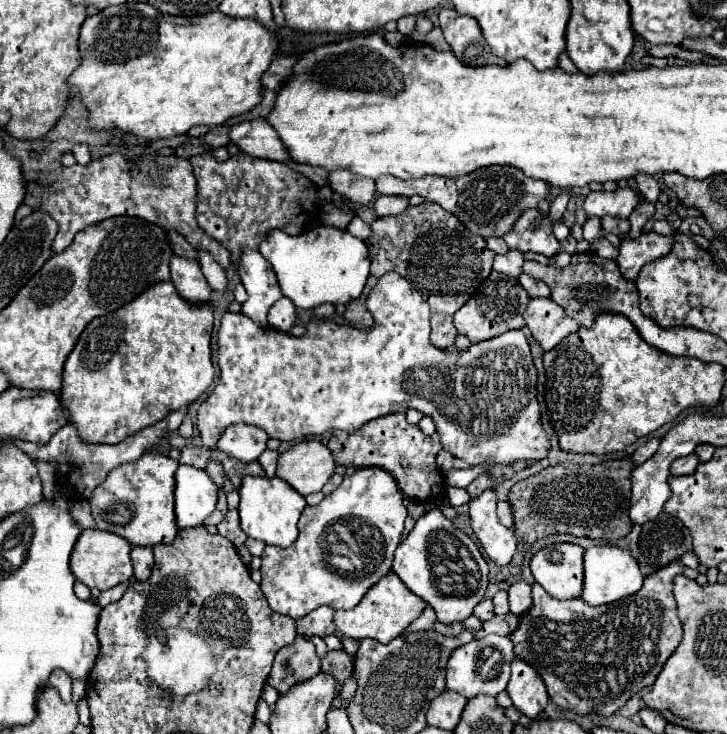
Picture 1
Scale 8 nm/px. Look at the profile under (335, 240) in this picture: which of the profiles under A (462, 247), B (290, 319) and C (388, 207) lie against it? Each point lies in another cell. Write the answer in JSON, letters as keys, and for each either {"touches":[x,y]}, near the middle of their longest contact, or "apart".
{"A":{"touches":[368,274]},"B":{"touches":[290,301]},"C":"apart"}

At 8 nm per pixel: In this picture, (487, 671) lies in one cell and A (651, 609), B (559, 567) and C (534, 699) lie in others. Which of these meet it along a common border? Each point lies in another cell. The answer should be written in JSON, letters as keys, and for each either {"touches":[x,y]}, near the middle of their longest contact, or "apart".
{"A":{"touches":[512,645]},"B":"apart","C":{"touches":[510,673]}}

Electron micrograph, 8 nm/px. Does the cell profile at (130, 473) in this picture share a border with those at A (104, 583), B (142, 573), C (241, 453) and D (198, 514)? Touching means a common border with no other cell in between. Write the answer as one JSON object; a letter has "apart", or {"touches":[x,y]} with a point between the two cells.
{"A":{"touches":[116,535]},"B":{"touches":[141,546]},"C":"apart","D":{"touches":[173,497]}}

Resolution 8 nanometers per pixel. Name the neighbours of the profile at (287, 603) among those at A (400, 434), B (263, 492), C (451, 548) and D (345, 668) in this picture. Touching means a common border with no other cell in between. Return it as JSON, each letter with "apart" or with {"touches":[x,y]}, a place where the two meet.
{"A":{"touches":[388,473]},"B":{"touches":[297,532]},"C":{"touches":[394,551]},"D":"apart"}

